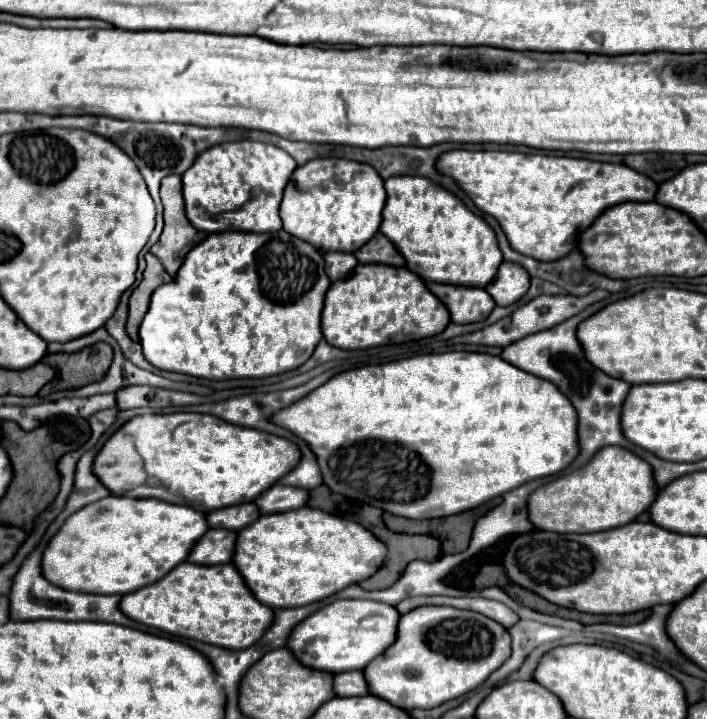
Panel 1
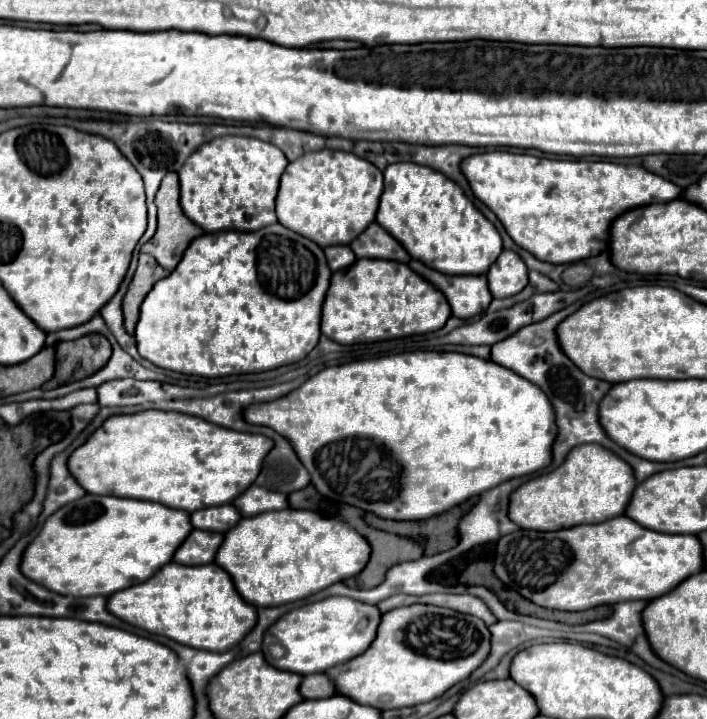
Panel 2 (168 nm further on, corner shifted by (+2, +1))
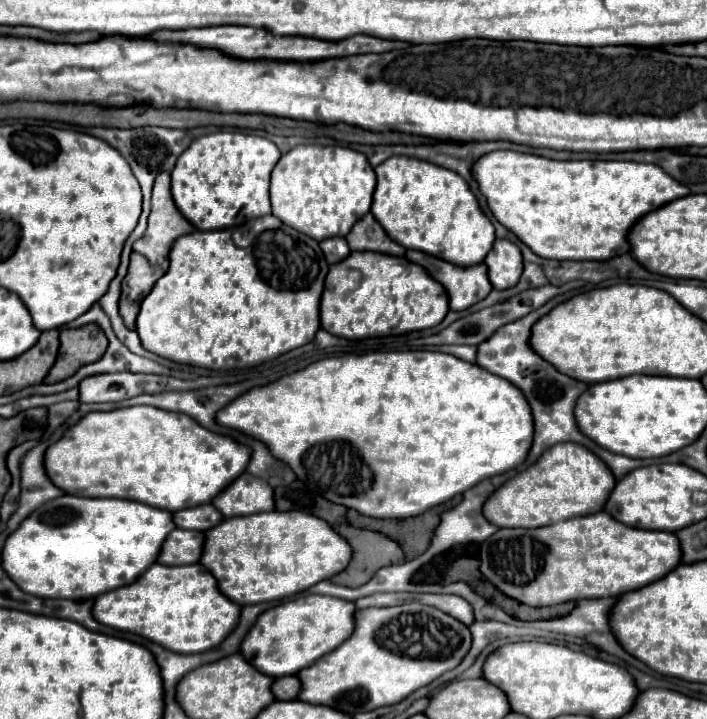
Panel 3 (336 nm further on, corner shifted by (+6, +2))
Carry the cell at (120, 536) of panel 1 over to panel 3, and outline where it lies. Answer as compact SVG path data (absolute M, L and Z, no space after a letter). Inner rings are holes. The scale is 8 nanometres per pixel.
M62 495L36 509L6 539L2 567L24 593L50 599L90 599L100 595L98 589L112 591L136 581L152 563L158 561L162 543L174 529L176 523L172 523L172 513L138 501Z

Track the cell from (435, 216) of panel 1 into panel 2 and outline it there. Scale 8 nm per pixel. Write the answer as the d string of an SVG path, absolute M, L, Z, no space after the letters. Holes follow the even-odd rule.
M412 162L390 164L384 170L384 194L376 222L396 236L412 258L444 274L486 274L502 252L498 230L462 188L442 172Z

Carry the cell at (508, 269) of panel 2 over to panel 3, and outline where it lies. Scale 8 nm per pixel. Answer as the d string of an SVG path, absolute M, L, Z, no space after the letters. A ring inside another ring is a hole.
M496 239L492 251L484 259L488 267L488 279L494 289L504 291L518 283L522 275L522 253L508 239Z

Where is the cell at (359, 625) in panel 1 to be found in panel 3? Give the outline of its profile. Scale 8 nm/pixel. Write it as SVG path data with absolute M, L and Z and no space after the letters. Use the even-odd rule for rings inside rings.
M304 595L300 599L280 603L256 619L254 627L242 641L240 653L258 671L264 671L270 677L296 675L300 669L310 667L320 657L328 655L328 651L340 647L340 643L352 635L356 623L354 613L356 605L352 601L328 595Z

